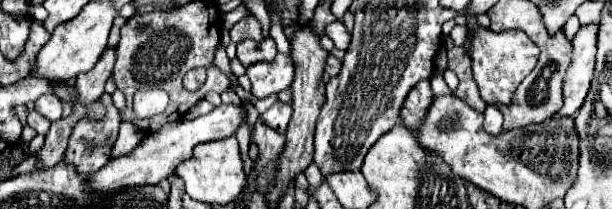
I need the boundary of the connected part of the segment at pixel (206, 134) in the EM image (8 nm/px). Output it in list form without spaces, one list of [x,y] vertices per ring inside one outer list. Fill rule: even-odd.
[[[246,103],[234,105],[220,105],[216,109],[212,109],[206,115],[200,115],[196,119],[182,119],[182,121],[174,121],[170,125],[164,125],[160,131],[150,133],[146,137],[144,143],[140,143],[132,153],[122,155],[118,159],[114,159],[112,163],[106,163],[94,177],[94,185],[102,185],[102,189],[106,189],[106,193],[112,193],[118,187],[130,187],[130,185],[154,185],[160,183],[162,179],[166,179],[170,173],[174,173],[174,169],[186,161],[192,153],[192,149],[198,143],[206,143],[206,141],[218,141],[218,139],[226,139],[230,135],[236,133],[236,129],[240,127],[240,123],[246,119],[248,115],[248,107]]]

